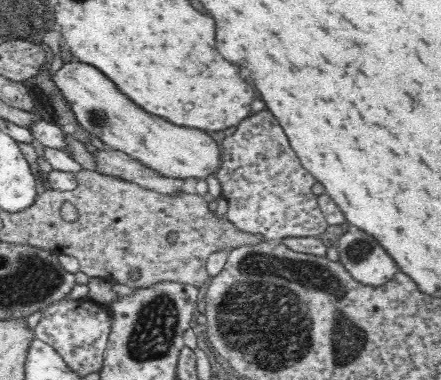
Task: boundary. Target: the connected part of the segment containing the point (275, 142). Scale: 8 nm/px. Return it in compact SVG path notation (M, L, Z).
M263 110L259 114L250 114L245 120L242 120L237 125L237 130L233 132L230 136L226 136L222 142L220 142L223 147L223 156L224 161L221 164L217 172L217 180L221 185L221 194L227 202L227 211L225 217L234 226L241 232L246 232L246 234L251 234L253 236L260 236L265 241L276 241L282 242L285 238L319 238L320 234L325 234L327 228L329 228L329 223L323 214L323 211L319 208L318 196L313 192L313 187L317 183L314 176L309 173L309 171L301 164L299 156L291 147L288 136L285 134L285 131L279 122L271 116L269 110Z

